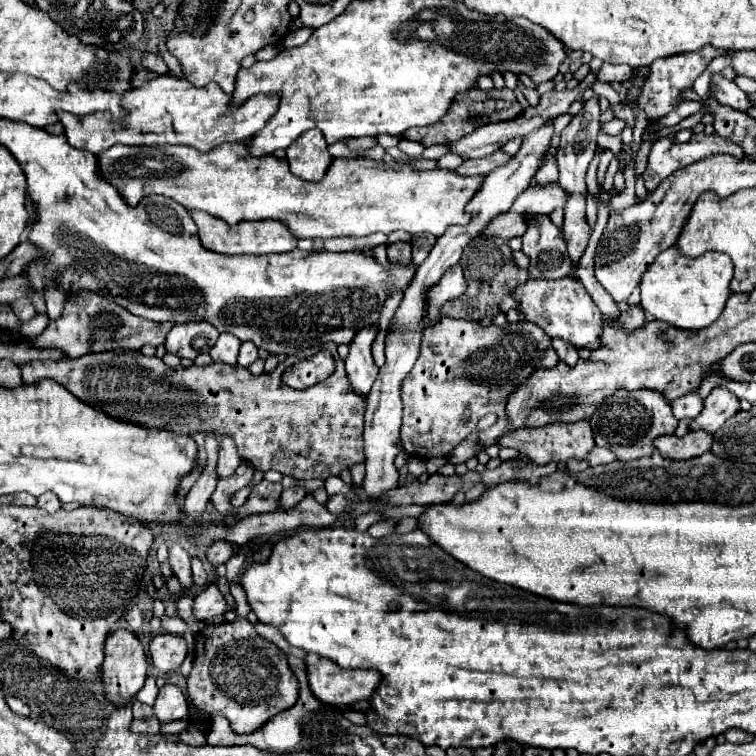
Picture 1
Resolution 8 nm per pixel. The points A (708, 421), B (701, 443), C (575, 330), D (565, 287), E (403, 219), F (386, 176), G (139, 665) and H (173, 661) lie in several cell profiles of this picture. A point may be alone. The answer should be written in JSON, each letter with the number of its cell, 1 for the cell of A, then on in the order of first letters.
{"A":1,"B":2,"C":3,"D":3,"E":4,"F":4,"G":5,"H":6}

